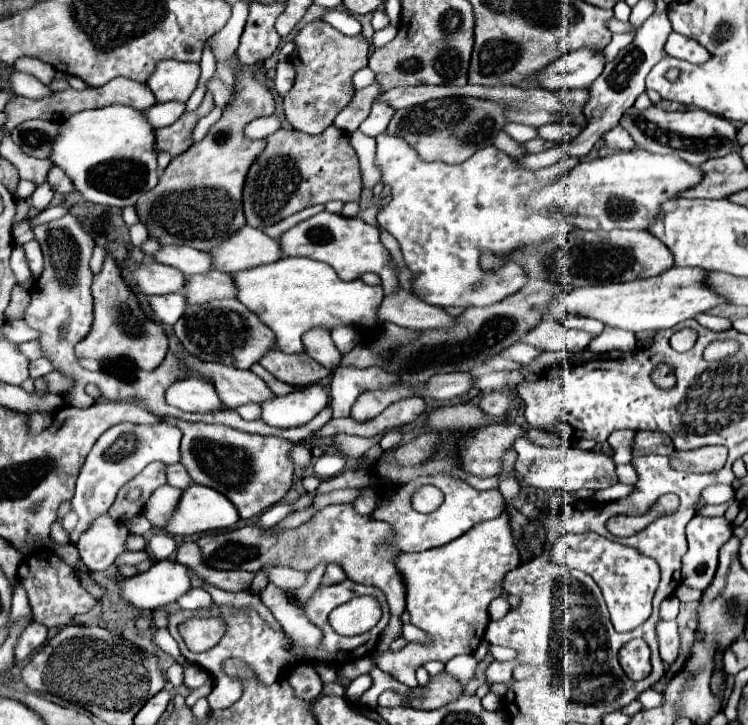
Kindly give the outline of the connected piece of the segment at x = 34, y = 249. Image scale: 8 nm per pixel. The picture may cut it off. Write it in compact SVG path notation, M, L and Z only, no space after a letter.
M31 240L31 242L23 244L23 250L25 250L25 258L27 258L27 264L31 268L33 278L39 278L39 274L43 272L43 254L41 254L39 242Z

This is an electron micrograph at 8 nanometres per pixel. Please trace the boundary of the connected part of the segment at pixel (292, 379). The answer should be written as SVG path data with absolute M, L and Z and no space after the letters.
M269 350L259 364L269 370L281 382L291 386L307 386L327 378L333 370L327 370L319 362L311 360L305 352L303 354L283 354L281 350Z

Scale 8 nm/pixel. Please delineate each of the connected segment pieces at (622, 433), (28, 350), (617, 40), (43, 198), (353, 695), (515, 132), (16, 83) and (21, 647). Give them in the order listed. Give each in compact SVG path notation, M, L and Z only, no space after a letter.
M615 430L611 436L609 436L609 444L613 446L615 454L613 454L613 460L617 464L627 464L633 460L633 454L631 454L631 442L635 438L635 432L631 430Z
M37 340L22 343L21 346L19 346L19 350L25 354L29 361L43 357L43 352Z
M627 32L627 34L615 34L615 36L611 38L611 42L609 42L609 44L605 46L605 50L603 50L603 54L605 54L607 62L611 62L611 60L615 58L615 54L631 42L631 38L633 38L633 36L635 36L633 32Z
M43 183L36 188L30 197L30 202L38 211L42 211L50 204L54 192L51 190L49 183Z
M369 674L360 675L350 683L345 695L351 700L358 701L371 685L372 678Z
M511 122L511 124L507 124L503 130L505 130L515 142L519 142L519 144L537 138L537 128L531 128L531 126L527 126L527 124L513 124L513 122Z
M11 70L9 84L17 96L25 96L25 98L45 98L51 94L51 90L45 84L41 84L33 76L23 74L19 70Z
M29 622L23 632L19 634L17 638L17 644L15 644L15 660L25 660L33 650L37 650L39 646L45 644L47 640L47 626L39 624L39 622Z

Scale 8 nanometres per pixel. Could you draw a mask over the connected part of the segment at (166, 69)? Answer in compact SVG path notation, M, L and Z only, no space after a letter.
M163 60L157 62L151 78L145 82L153 92L157 104L165 102L187 102L193 90L197 88L201 76L201 66L193 62Z

